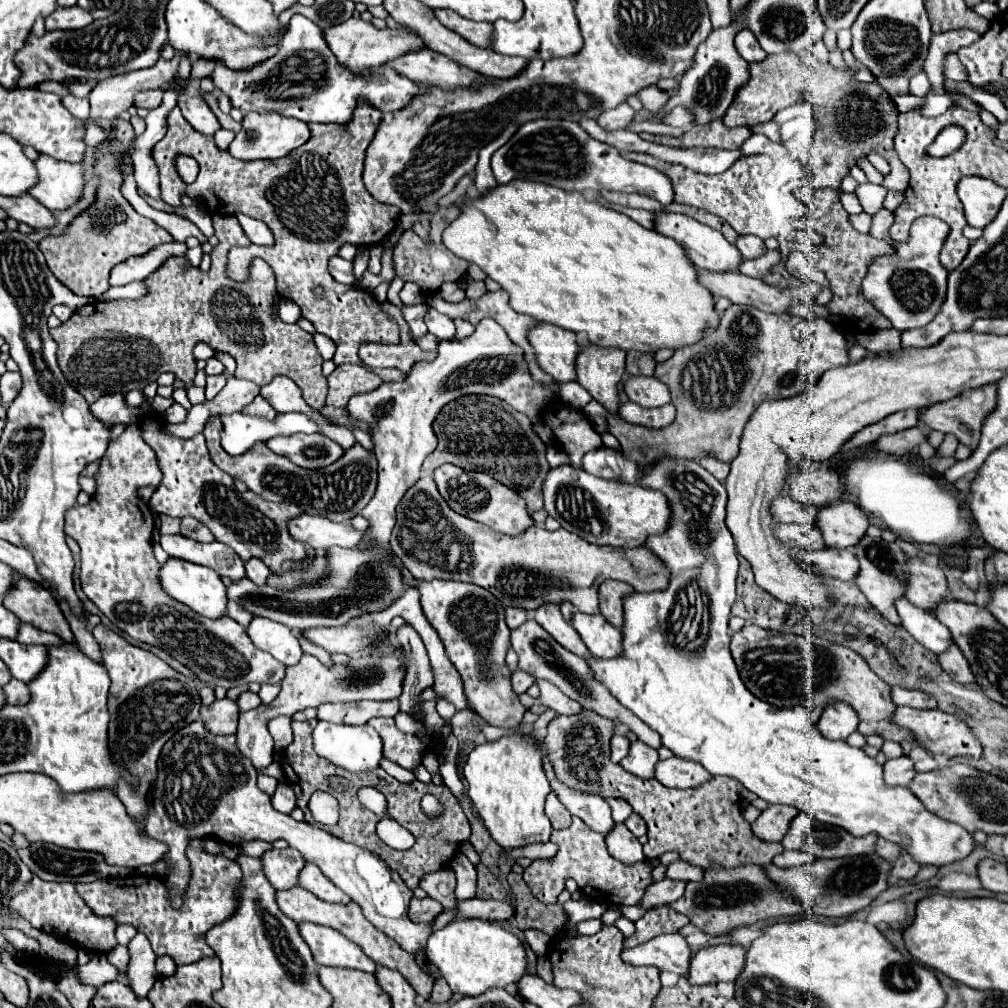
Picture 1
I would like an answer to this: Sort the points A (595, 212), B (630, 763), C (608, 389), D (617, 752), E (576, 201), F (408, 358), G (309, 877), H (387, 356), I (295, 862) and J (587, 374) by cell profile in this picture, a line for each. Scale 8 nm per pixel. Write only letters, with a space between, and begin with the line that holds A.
A E
B
C J
D
F H
G
I

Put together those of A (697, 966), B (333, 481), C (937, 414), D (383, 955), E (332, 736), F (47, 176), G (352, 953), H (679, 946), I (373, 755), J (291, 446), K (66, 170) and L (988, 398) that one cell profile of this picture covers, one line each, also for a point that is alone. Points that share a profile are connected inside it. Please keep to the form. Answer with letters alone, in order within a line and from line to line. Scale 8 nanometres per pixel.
A
B
C L
D
E I
F K
G
H
J

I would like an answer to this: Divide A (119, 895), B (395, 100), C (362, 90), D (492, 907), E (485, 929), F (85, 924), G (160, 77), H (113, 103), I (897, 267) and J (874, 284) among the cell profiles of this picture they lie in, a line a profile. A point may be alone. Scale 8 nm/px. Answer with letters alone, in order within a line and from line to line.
A
B C
D
E
F
G H
I J

